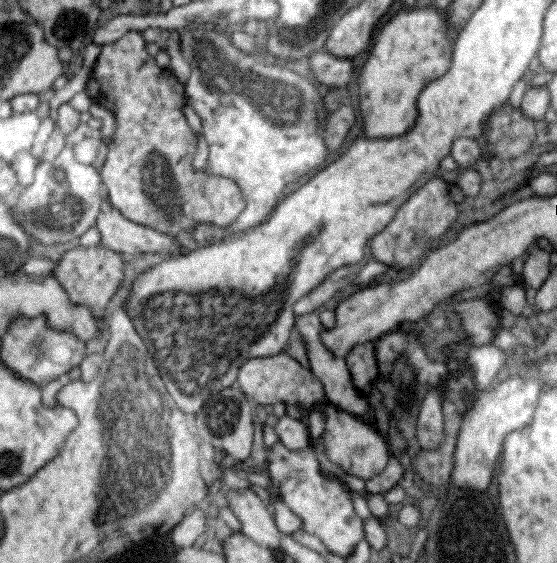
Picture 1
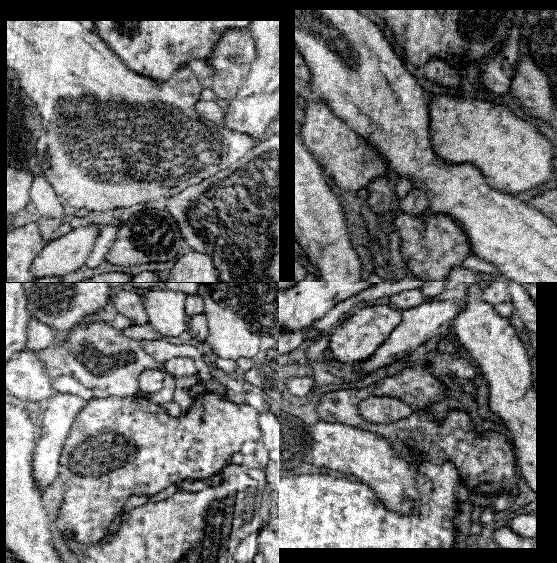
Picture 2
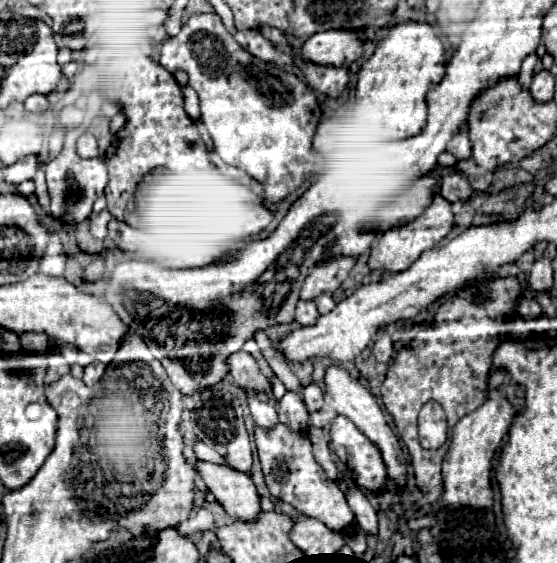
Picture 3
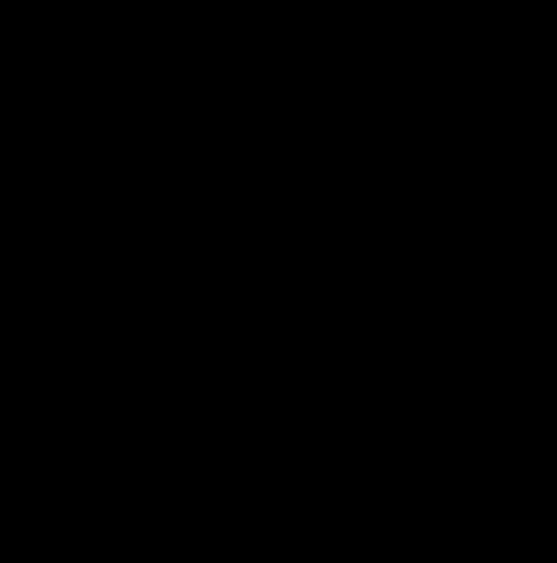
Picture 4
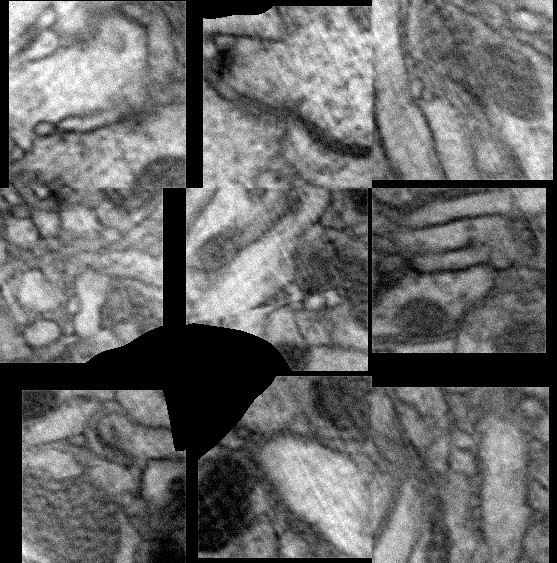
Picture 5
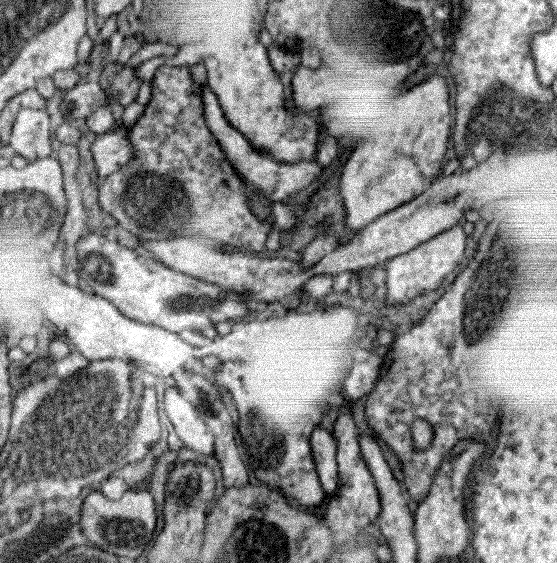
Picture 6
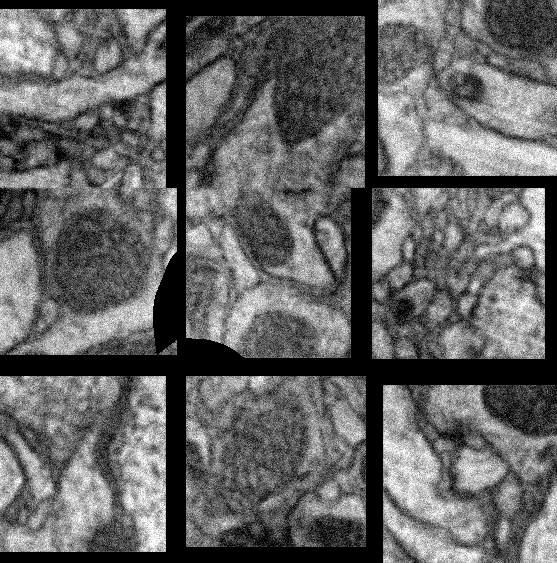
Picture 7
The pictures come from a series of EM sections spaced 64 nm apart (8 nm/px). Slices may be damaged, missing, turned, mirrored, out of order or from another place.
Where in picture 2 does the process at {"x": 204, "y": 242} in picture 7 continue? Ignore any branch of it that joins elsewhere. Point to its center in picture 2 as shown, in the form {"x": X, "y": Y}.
{"x": 60, "y": 257}

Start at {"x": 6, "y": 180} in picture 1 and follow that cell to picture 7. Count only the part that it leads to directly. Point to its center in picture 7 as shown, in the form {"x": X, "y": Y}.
{"x": 416, "y": 331}

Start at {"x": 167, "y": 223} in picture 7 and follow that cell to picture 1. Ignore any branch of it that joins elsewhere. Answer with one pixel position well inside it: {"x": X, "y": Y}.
{"x": 537, "y": 100}

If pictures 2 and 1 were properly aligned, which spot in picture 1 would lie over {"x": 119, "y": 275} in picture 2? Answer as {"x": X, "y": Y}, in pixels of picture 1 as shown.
{"x": 262, "y": 449}

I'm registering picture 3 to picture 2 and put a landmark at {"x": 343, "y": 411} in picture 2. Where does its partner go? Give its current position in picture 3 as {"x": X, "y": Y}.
{"x": 435, "y": 465}

